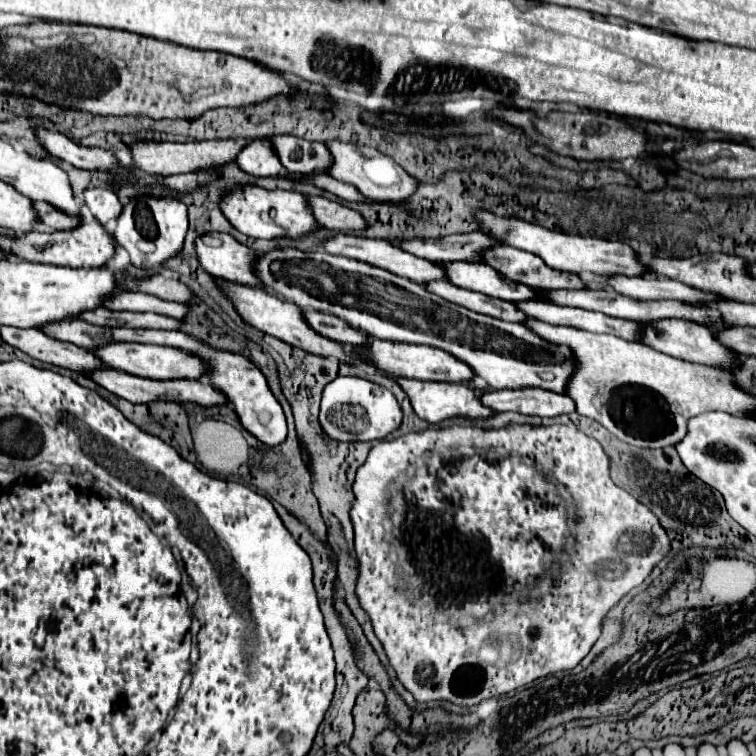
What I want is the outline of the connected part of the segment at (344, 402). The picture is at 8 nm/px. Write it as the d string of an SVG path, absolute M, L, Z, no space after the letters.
M337 377L323 389L319 425L335 441L381 441L401 425L401 407L391 391L359 377Z

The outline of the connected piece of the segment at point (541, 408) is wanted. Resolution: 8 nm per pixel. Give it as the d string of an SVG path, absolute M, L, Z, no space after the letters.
M491 389L481 395L481 401L493 411L517 411L539 417L555 417L575 411L571 397L547 389Z

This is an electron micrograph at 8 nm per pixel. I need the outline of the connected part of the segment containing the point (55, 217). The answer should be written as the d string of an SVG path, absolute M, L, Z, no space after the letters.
M35 201L33 205L35 205L35 213L39 213L39 223L43 223L51 231L55 231L55 229L73 229L73 227L79 225L77 219L67 217L65 213L61 213L55 207L51 207L49 203Z

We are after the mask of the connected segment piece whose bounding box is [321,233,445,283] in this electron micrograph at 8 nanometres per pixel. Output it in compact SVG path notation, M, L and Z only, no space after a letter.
M339 233L335 237L329 237L329 239L321 241L321 247L323 247L323 251L327 251L331 255L345 255L349 259L359 259L359 261L365 261L369 265L375 265L375 267L381 267L381 269L389 269L391 273L401 275L401 277L407 277L407 279L411 279L415 283L427 283L427 281L433 281L433 279L445 279L445 271L443 271L441 265L435 265L433 261L415 257L411 253L405 253L405 251L401 251L401 249L393 247L391 243L381 241L381 239L355 237L355 235Z

